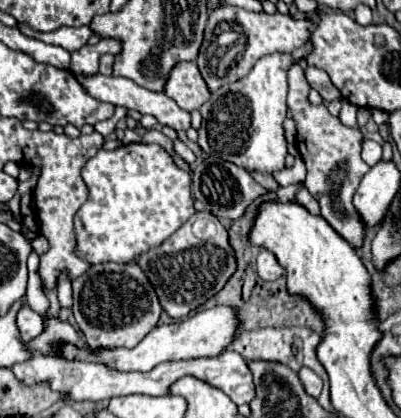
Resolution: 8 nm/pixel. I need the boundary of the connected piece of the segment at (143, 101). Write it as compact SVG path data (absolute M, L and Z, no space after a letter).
M97 73L95 77L79 77L79 81L83 81L83 87L87 89L87 93L91 93L95 99L99 101L107 101L107 103L113 103L117 107L127 107L127 109L135 109L139 111L141 115L153 115L161 125L167 125L167 127L173 127L175 131L187 131L191 127L191 113L181 109L171 97L167 97L165 93L151 93L139 85L135 85L133 81L125 79L125 77L107 77L107 75L101 75Z

